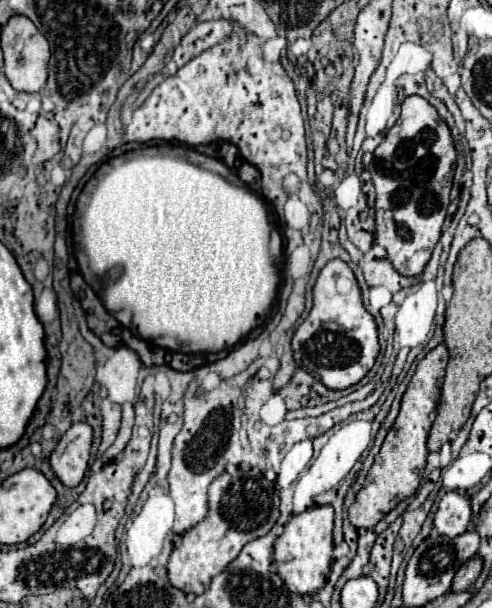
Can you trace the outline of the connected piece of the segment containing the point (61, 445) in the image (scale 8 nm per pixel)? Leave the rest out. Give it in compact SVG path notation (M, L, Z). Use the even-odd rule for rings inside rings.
M73 423L57 441L51 451L49 463L59 481L67 487L75 487L81 483L91 449L93 431L87 423Z

